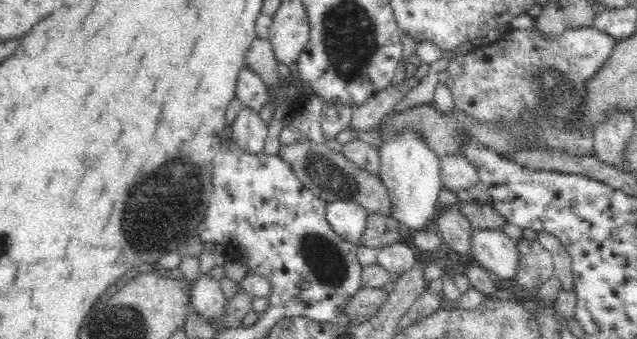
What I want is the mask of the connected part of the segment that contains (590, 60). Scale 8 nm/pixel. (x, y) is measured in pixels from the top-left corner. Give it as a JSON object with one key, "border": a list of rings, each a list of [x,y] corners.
{"border":[[[536,18],[527,30],[513,28],[503,36],[491,44],[484,42],[468,54],[449,61],[445,85],[453,95],[457,110],[474,123],[481,123],[482,127],[494,128],[503,140],[518,144],[518,149],[589,155],[594,148],[594,125],[589,117],[585,117],[587,84],[611,56],[617,40],[593,26],[573,26],[557,32],[557,36],[544,36],[536,25]]]}

